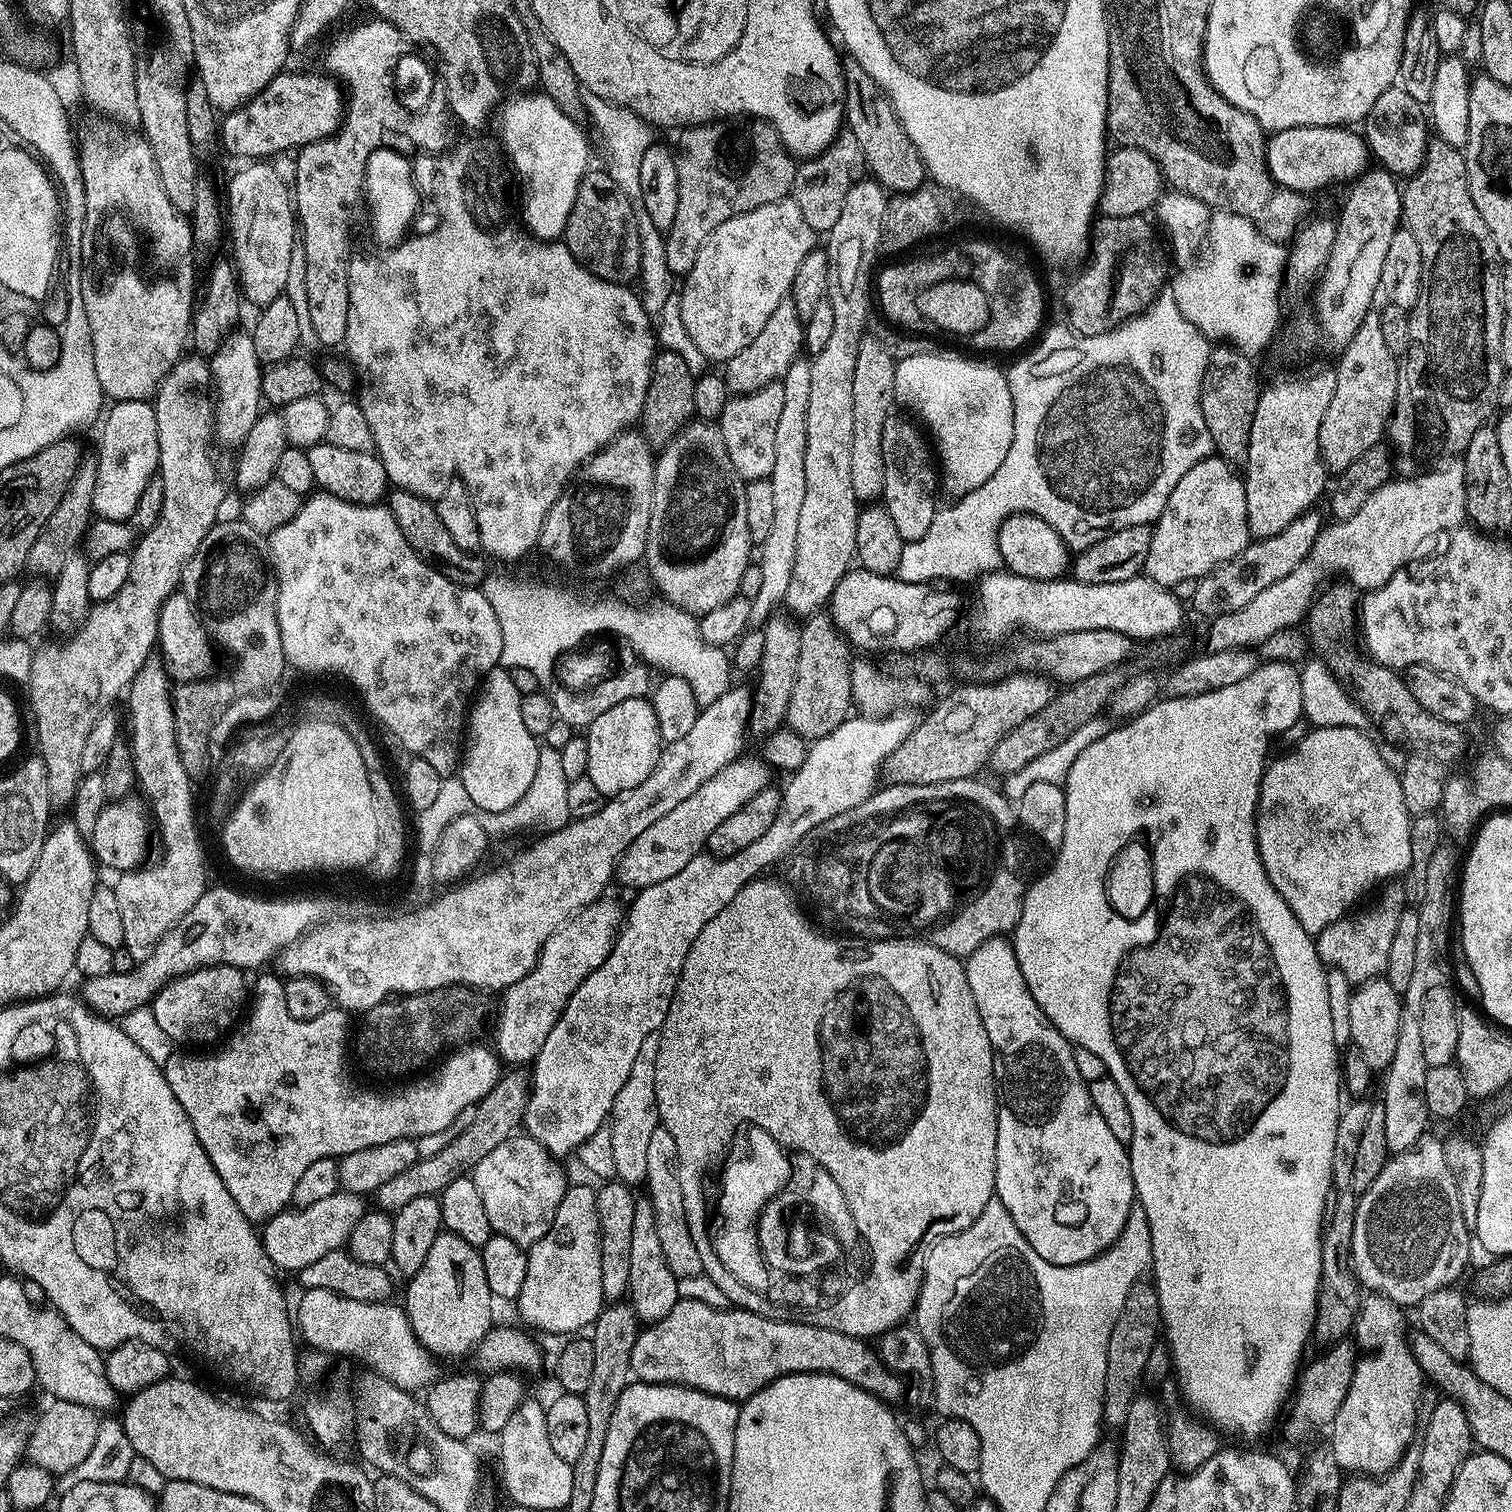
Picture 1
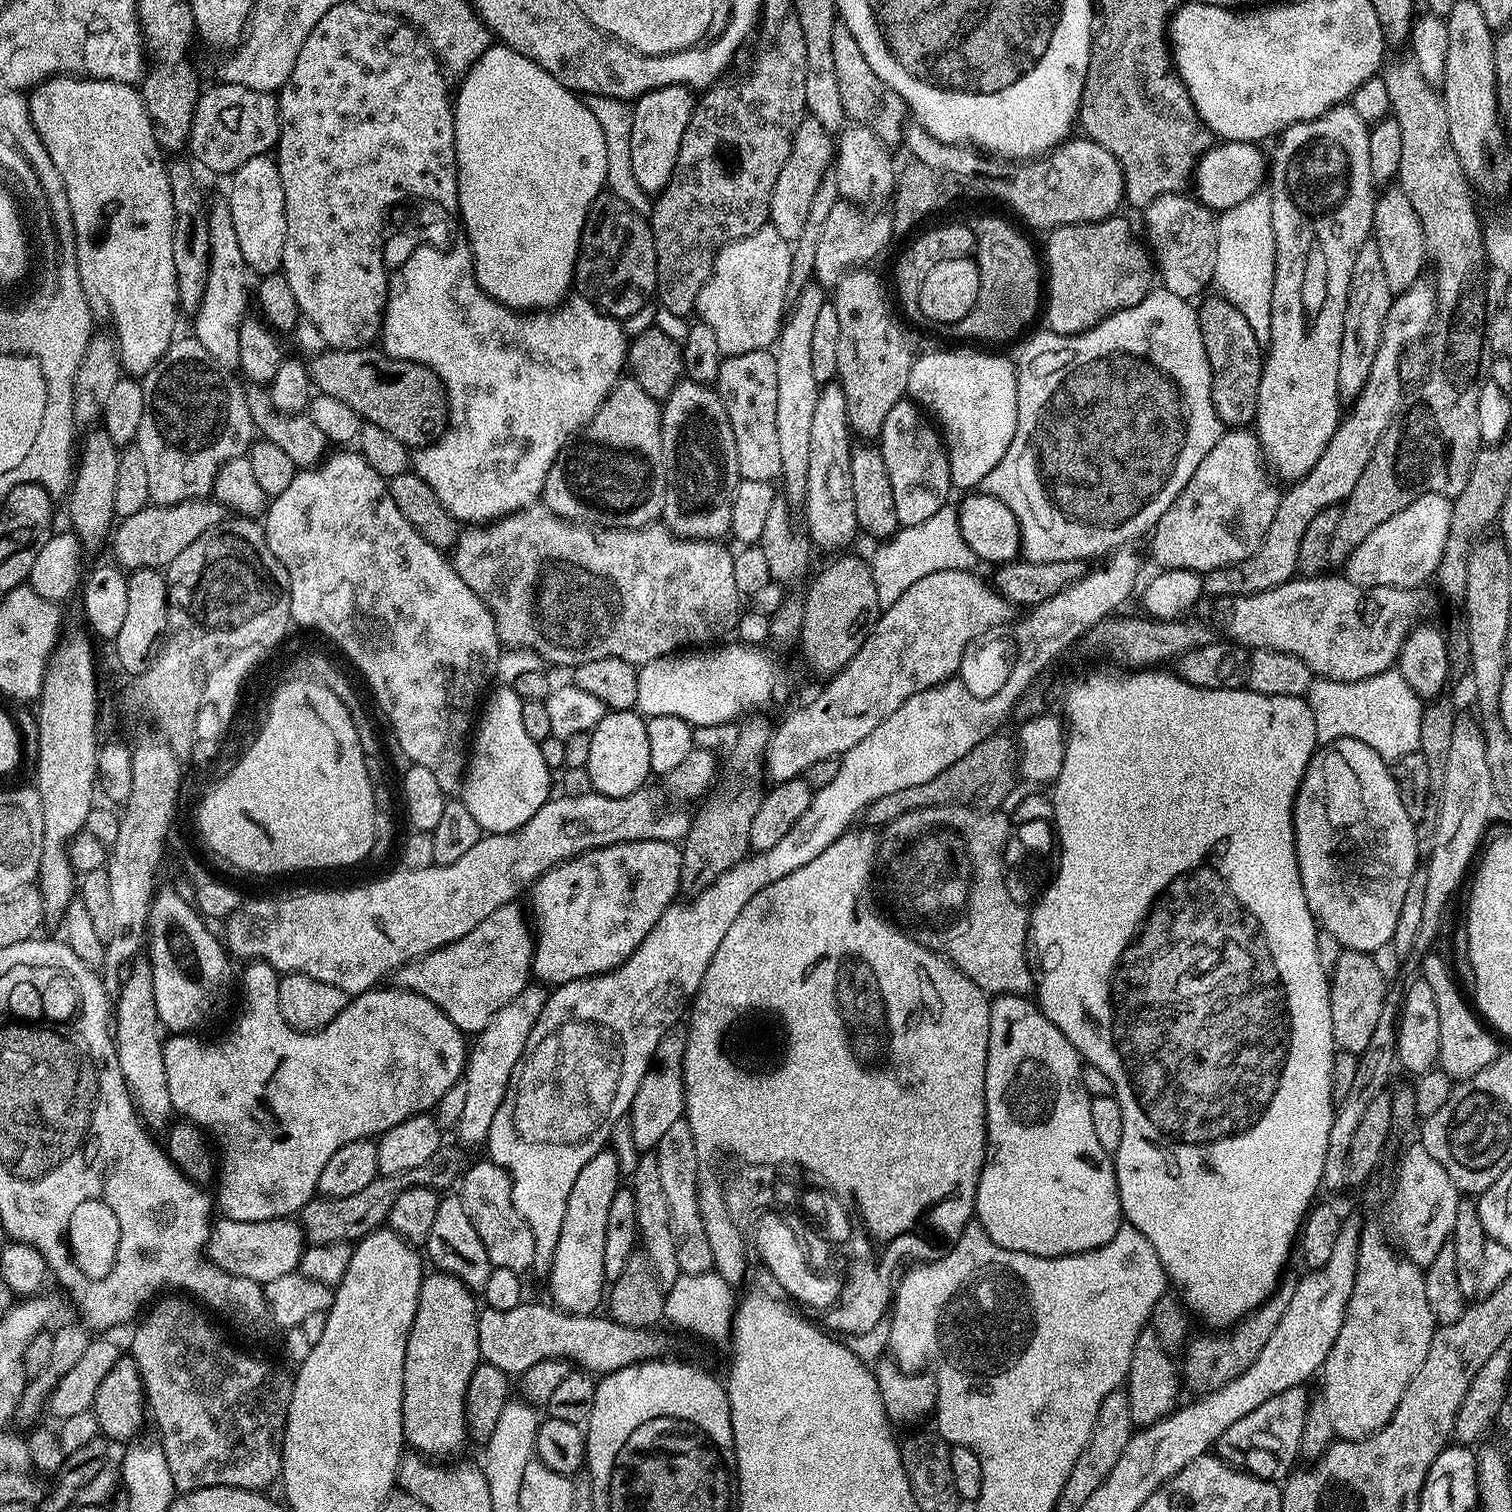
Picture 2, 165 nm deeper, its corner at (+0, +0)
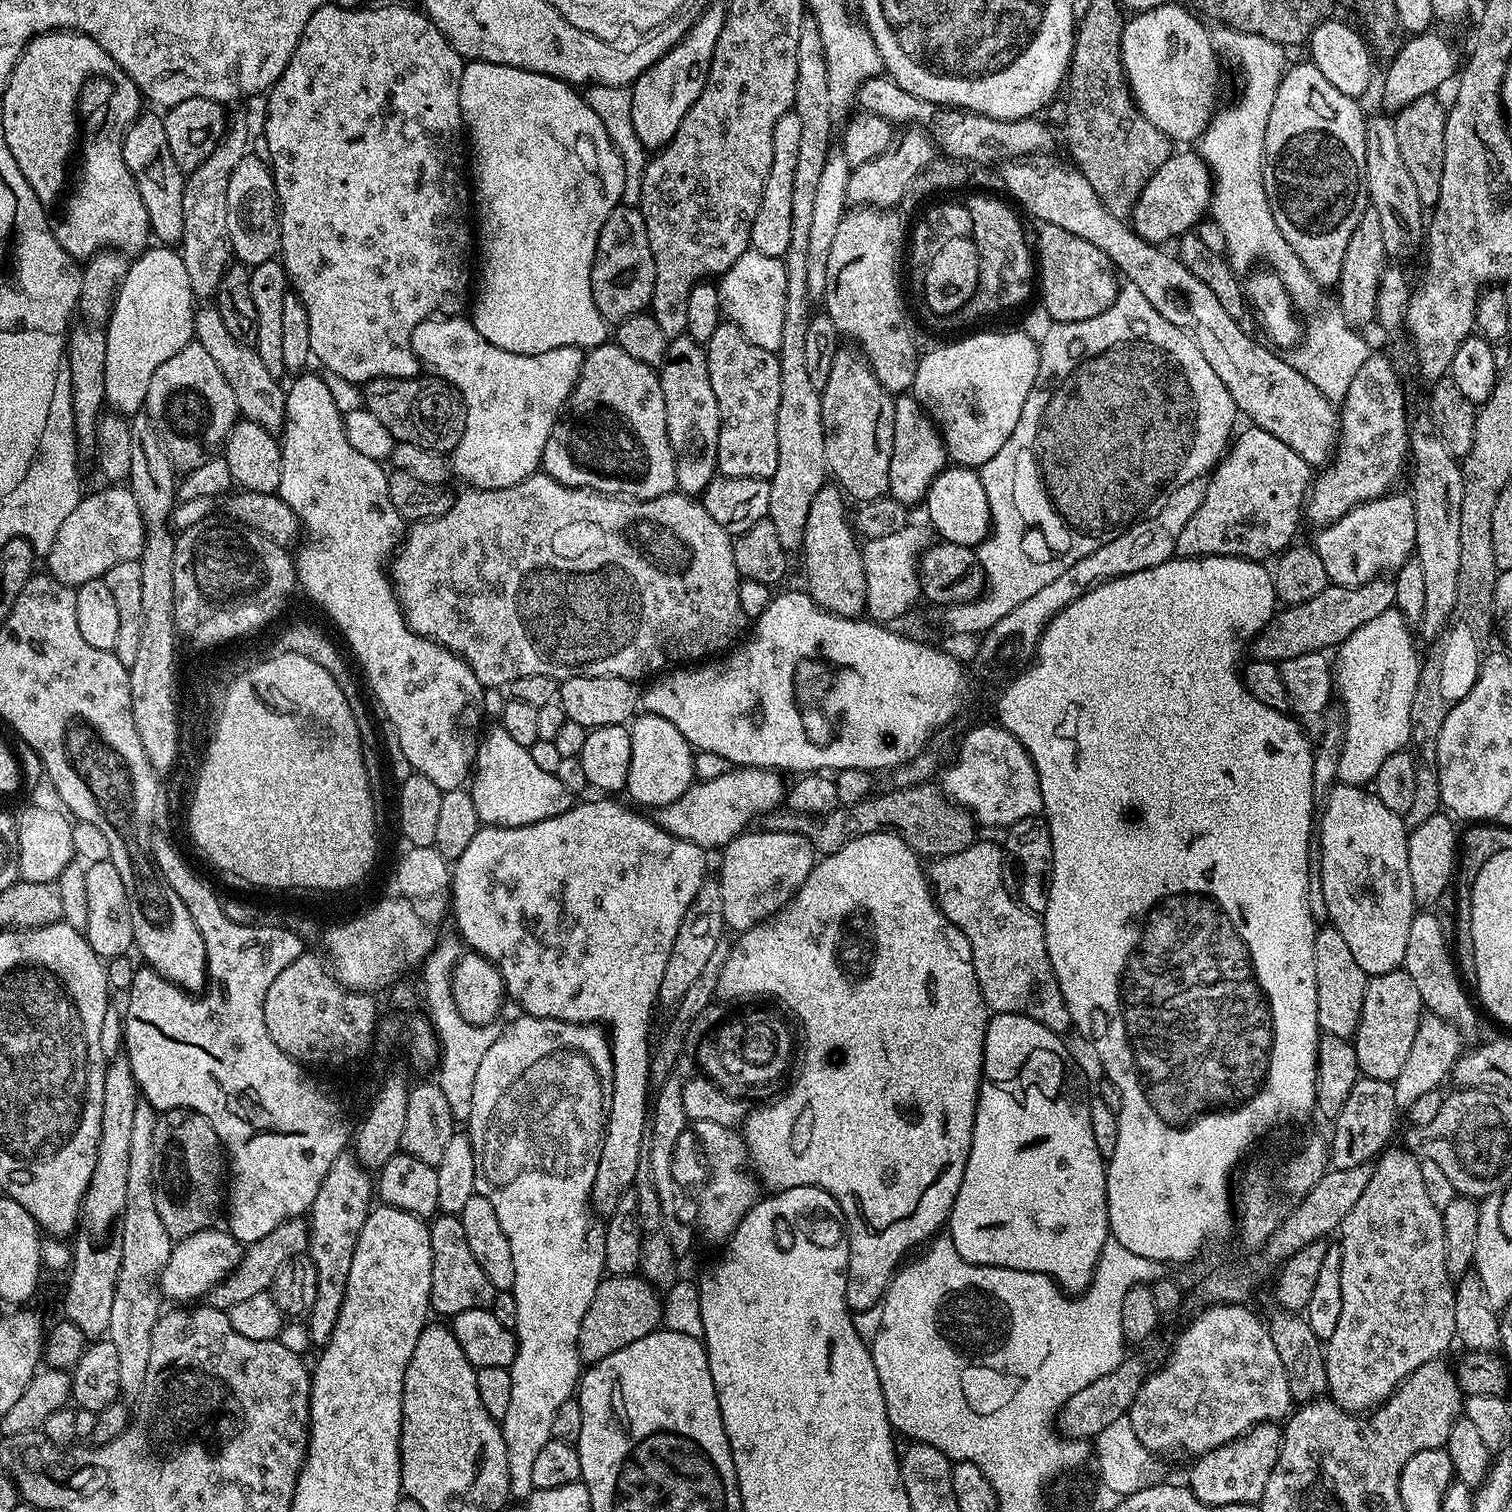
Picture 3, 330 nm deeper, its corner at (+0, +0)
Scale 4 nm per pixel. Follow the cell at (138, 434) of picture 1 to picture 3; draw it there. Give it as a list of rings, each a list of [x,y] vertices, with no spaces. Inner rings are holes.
[[[152,246],[129,263],[127,274],[116,292],[111,316],[104,326],[104,398],[111,411],[133,416],[143,409],[154,370],[193,341],[195,308],[196,300],[190,290],[190,278],[187,277],[185,263],[177,249]]]

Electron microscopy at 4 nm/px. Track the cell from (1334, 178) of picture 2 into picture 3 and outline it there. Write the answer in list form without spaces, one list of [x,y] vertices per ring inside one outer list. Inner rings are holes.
[[[1310,62],[1296,64],[1285,71],[1284,77],[1278,86],[1278,95],[1274,97],[1274,106],[1270,110],[1270,119],[1266,122],[1266,138],[1264,139],[1264,185],[1266,186],[1266,198],[1270,202],[1270,210],[1274,214],[1274,222],[1278,222],[1278,230],[1282,230],[1282,238],[1302,258],[1302,262],[1322,286],[1339,285],[1340,271],[1342,270],[1342,258],[1346,258],[1346,245],[1350,243],[1350,234],[1354,234],[1354,226],[1358,226],[1358,218],[1362,218],[1364,212],[1369,211],[1370,201],[1368,187],[1366,186],[1366,112],[1359,108],[1353,97],[1342,94],[1342,90],[1330,86],[1322,70]]]

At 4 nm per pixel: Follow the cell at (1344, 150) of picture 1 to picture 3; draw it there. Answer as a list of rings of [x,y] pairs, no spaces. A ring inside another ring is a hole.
[[[1176,150],[1166,158],[1166,162],[1162,162],[1162,166],[1158,166],[1158,170],[1154,170],[1154,178],[1146,182],[1138,202],[1132,208],[1130,223],[1142,239],[1164,246],[1171,236],[1179,238],[1193,231],[1196,223],[1209,215],[1211,206],[1212,174],[1207,162],[1200,157],[1199,151]]]

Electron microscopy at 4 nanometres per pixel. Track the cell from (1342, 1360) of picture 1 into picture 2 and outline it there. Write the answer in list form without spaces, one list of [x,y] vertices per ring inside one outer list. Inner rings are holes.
[[[1304,1386],[1282,1390],[1282,1394],[1274,1394],[1274,1398],[1266,1398],[1266,1402],[1262,1402],[1258,1410],[1246,1414],[1246,1418],[1238,1418],[1238,1422],[1234,1422],[1234,1426],[1227,1428],[1220,1436],[1220,1459],[1260,1480],[1283,1481],[1300,1454],[1302,1422],[1306,1422],[1310,1403],[1308,1390]]]

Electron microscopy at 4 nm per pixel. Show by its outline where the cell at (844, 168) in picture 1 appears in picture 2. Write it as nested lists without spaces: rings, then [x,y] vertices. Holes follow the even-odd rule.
[[[805,118],[794,134],[794,142],[790,146],[790,158],[786,158],[786,166],[782,166],[782,174],[778,174],[778,182],[774,182],[774,190],[768,207],[768,219],[790,242],[796,241],[802,234],[802,226],[806,226],[806,214],[810,214],[810,202],[814,202],[814,193],[818,191],[818,182],[833,167],[834,136],[820,122]]]

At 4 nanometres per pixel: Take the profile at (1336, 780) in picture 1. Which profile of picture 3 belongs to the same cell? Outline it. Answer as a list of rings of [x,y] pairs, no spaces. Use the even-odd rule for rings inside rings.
[[[1337,783],[1323,804],[1324,813],[1318,816],[1318,859],[1322,894],[1326,898],[1331,927],[1339,930],[1354,954],[1354,962],[1358,962],[1369,977],[1392,972],[1403,965],[1410,922],[1418,911],[1414,890],[1410,886],[1409,829],[1394,810],[1382,806],[1375,791],[1364,786]]]

